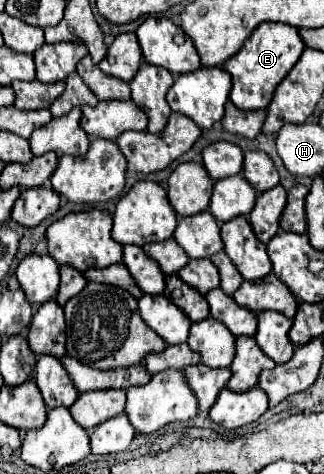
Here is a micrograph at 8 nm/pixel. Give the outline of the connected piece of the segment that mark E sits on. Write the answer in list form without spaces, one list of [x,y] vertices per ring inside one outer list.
[[[263,22],[259,28],[253,30],[251,38],[245,40],[241,50],[223,64],[223,68],[227,68],[233,78],[233,88],[229,94],[231,102],[241,110],[267,108],[277,84],[287,76],[287,72],[299,60],[303,50],[305,42],[299,36],[297,28],[281,22]]]

